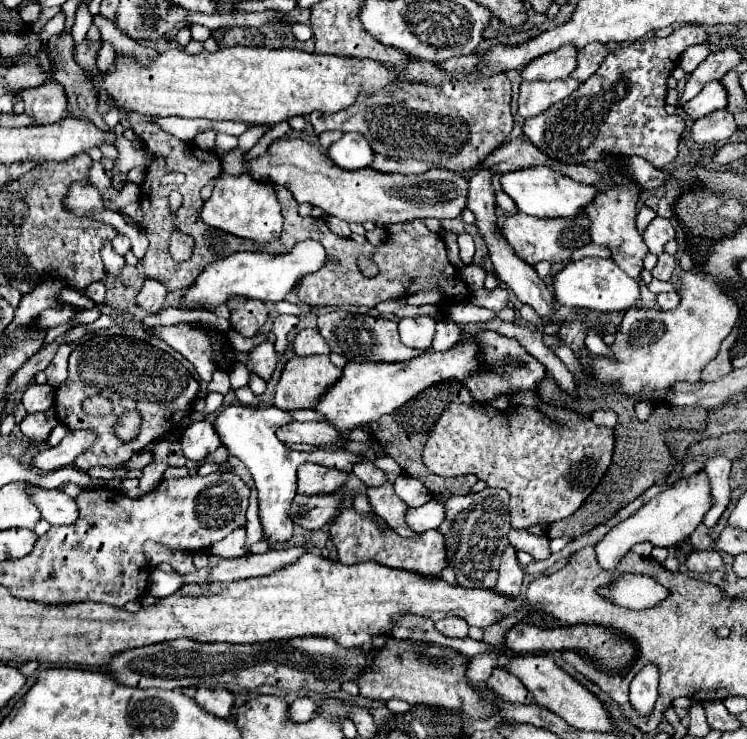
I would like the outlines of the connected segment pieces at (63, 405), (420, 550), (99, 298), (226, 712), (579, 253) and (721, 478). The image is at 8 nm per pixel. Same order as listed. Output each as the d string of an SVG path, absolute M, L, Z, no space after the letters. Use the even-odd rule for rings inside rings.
M113 335L113 337L93 337L79 343L69 357L69 379L59 387L55 397L55 411L59 421L71 431L89 429L95 431L97 439L81 457L75 459L75 465L81 471L87 471L95 465L117 469L125 465L131 455L141 453L145 445L167 437L183 419L193 411L193 401L197 399L199 383L191 373L169 353L141 341L137 337ZM95 395L107 397L113 403L113 411L105 417L93 417L83 411L83 401ZM137 409L143 417L141 433L133 443L121 443L113 433L115 419L127 411Z
M345 505L339 509L339 515L329 523L329 533L335 541L335 547L339 551L339 561L343 565L355 565L361 561L375 561L385 567L413 571L425 577L439 577L443 569L447 569L447 557L445 557L445 539L443 533L437 529L417 533L415 537L401 537L393 531L381 529L381 525L375 521L373 515L361 515L355 511L353 505Z
M91 283L91 287L87 287L87 291L83 291L83 295L95 303L103 303L105 293L107 293L107 289L103 283Z
M197 689L195 701L217 717L231 717L235 695L227 689Z
M589 243L589 245L585 245L585 247L581 247L581 249L577 249L575 251L575 255L571 255L571 259L581 259L581 257L611 257L611 251L607 249L607 247L601 247L601 245L595 245L595 243Z
M711 457L711 461L705 465L705 471L711 479L711 487L713 487L713 499L715 505L709 509L709 513L703 519L705 527L713 527L719 517L723 515L723 511L729 505L729 495L731 495L731 487L729 487L729 471L731 471L731 461L727 457Z

